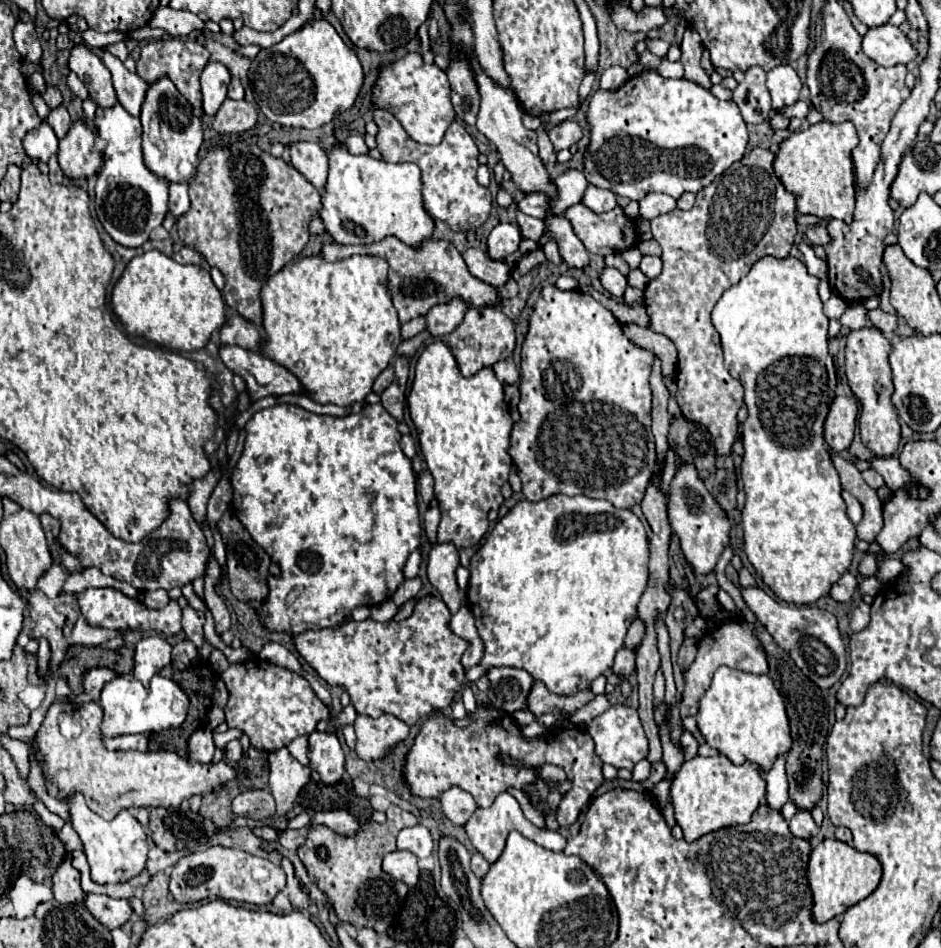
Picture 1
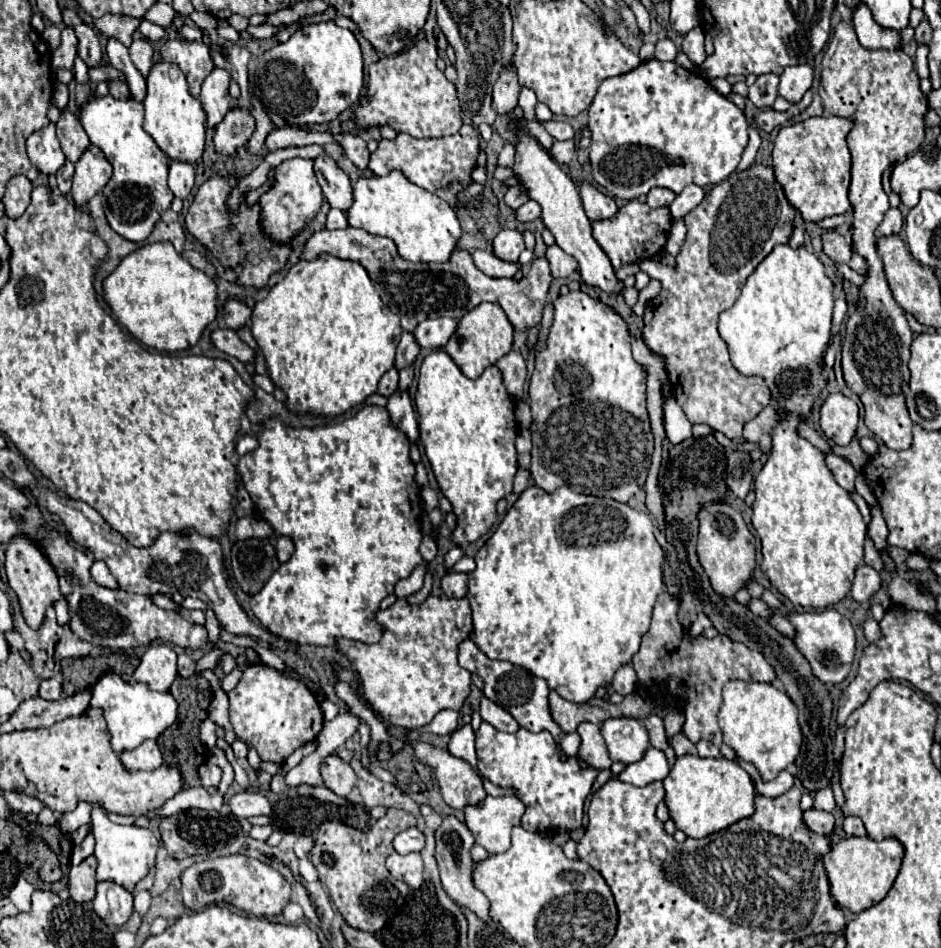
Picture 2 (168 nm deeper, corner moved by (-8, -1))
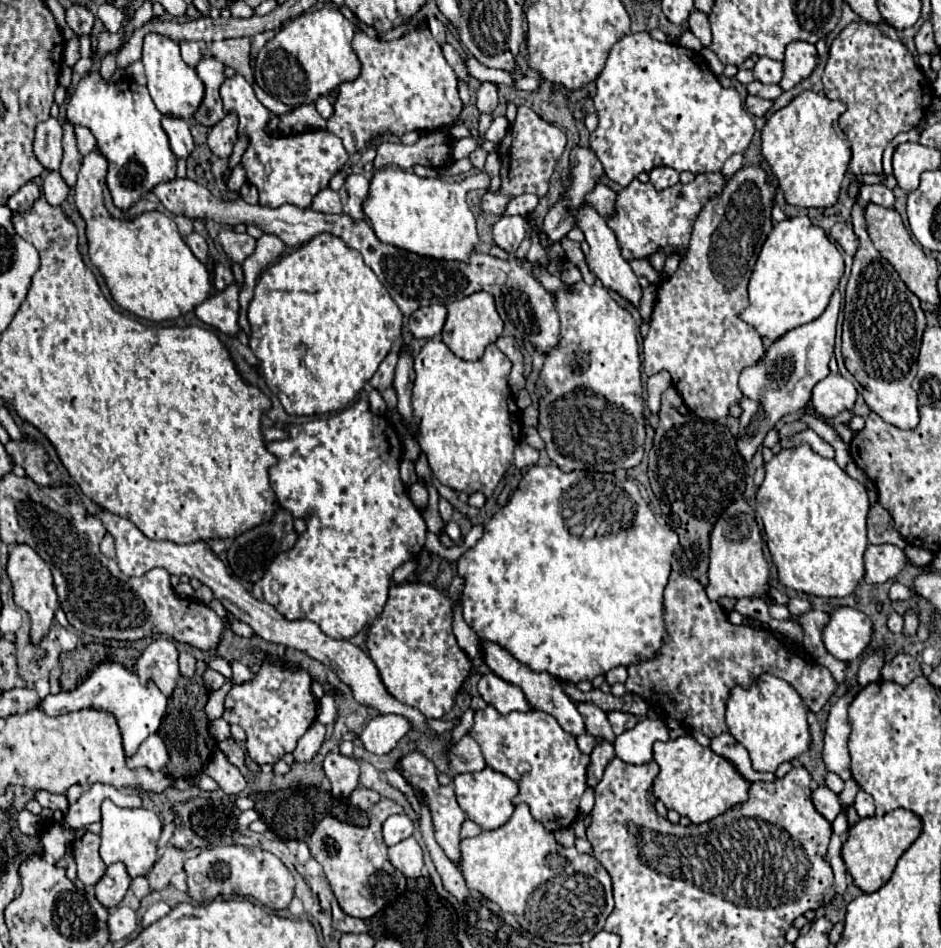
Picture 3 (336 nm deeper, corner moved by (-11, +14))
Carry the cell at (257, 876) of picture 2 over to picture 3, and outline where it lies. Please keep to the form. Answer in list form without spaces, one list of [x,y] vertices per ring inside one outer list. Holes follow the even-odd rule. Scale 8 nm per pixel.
[[[225,845],[203,849],[197,857],[185,863],[187,873],[187,893],[197,903],[213,901],[215,897],[223,895],[237,895],[237,897],[253,897],[269,909],[285,909],[293,899],[295,879],[291,871],[269,851],[259,847],[243,847],[243,845]]]

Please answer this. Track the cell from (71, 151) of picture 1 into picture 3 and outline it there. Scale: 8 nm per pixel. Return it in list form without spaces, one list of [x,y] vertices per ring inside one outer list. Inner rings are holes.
[[[99,151],[83,157],[77,177],[75,205],[87,223],[87,243],[91,263],[103,273],[111,297],[125,311],[151,319],[167,321],[177,319],[181,313],[193,311],[195,305],[209,297],[209,271],[187,249],[173,219],[159,211],[145,211],[135,219],[115,219],[105,207],[103,187],[107,175],[107,159]]]

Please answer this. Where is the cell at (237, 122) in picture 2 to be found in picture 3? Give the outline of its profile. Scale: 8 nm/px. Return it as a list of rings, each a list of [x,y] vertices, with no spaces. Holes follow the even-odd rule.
[[[227,113],[227,117],[223,121],[219,121],[215,127],[211,127],[209,137],[207,137],[207,145],[213,155],[217,155],[217,157],[231,155],[233,145],[237,141],[237,123],[239,123],[237,115]]]

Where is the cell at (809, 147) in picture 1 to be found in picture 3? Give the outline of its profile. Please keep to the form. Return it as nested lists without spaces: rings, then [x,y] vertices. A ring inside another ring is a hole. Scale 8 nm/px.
[[[803,91],[763,125],[761,155],[777,177],[789,205],[823,209],[835,205],[851,159],[851,143],[837,123],[843,111],[845,105],[841,101],[831,101],[823,93]]]

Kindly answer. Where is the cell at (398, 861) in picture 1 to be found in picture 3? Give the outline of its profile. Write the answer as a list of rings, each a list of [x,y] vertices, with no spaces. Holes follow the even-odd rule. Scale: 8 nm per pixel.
[[[407,837],[389,849],[389,861],[407,879],[417,879],[423,869],[423,851],[413,837]]]

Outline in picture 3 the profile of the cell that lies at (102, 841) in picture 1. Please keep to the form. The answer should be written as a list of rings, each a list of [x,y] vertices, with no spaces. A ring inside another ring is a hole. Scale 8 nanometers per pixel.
[[[103,801],[101,805],[101,813],[103,813],[103,831],[101,831],[101,859],[105,861],[105,865],[113,865],[117,861],[125,863],[127,873],[131,877],[139,877],[139,875],[147,875],[155,861],[157,861],[157,841],[161,837],[161,821],[157,817],[157,813],[137,807],[137,809],[125,809],[125,807],[117,807],[111,801]]]

